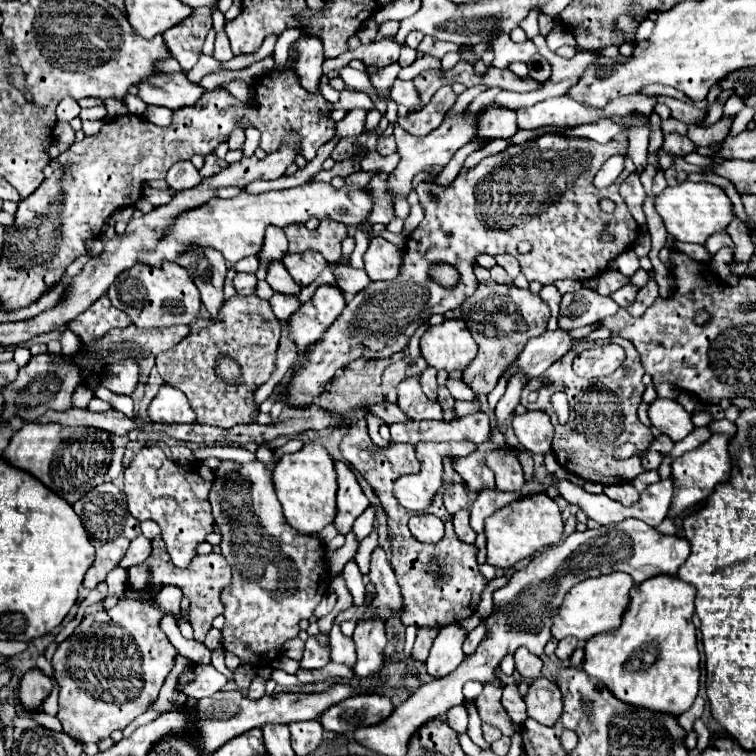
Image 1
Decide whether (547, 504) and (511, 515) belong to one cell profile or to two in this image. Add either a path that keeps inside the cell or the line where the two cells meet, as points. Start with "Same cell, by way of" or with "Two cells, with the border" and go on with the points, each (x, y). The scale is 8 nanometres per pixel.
Same cell, by way of (532, 521)

